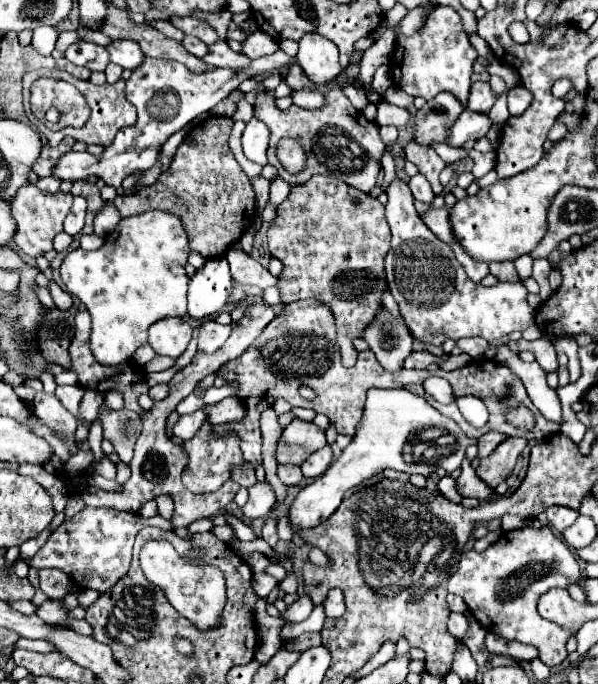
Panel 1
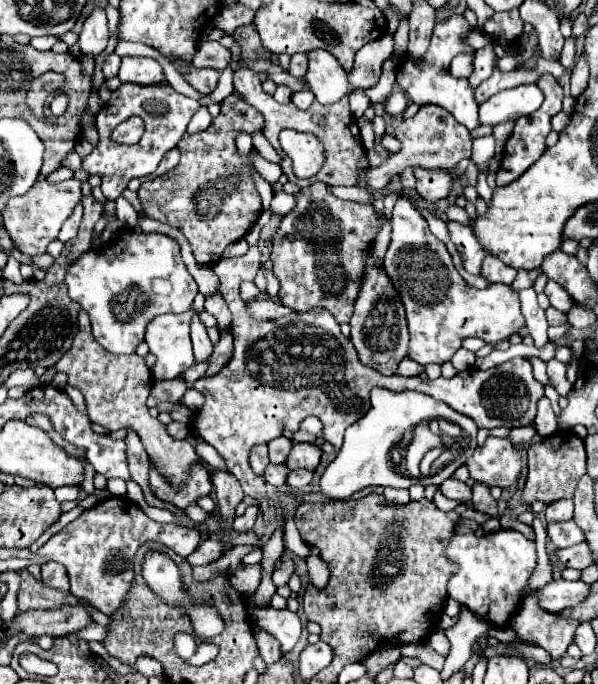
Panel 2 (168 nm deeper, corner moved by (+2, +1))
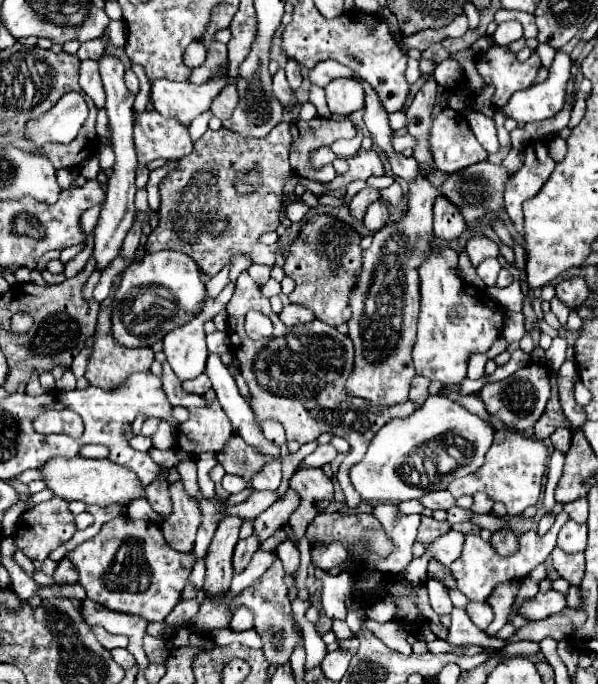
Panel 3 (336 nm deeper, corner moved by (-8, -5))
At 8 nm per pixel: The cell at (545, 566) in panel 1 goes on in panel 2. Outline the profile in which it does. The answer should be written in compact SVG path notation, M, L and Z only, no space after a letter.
M497 530L477 538L471 534L455 534L447 546L449 560L459 564L459 572L449 578L447 592L461 606L469 608L473 614L483 618L495 628L505 628L511 624L511 618L519 612L521 596L537 568L537 550L517 530Z

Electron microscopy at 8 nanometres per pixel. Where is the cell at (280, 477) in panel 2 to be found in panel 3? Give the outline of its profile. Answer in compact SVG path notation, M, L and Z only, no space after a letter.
M267 462L257 474L251 478L251 486L255 490L277 490L281 484L281 462Z

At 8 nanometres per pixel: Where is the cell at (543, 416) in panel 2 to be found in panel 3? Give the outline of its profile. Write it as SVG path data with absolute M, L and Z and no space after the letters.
M567 428L555 430L555 432L551 434L551 444L553 444L555 450L567 454L567 450L569 450L569 446L571 446L571 432L569 432Z

